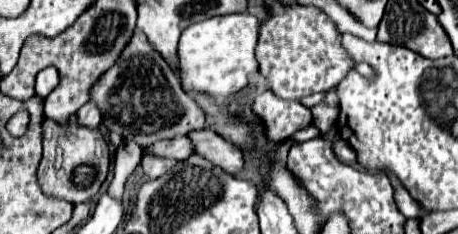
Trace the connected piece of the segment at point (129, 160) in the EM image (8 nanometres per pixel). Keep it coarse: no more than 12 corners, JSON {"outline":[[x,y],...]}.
{"outline":[[121,142],[115,154],[115,176],[107,190],[123,196],[123,186],[143,156],[135,142]]}

